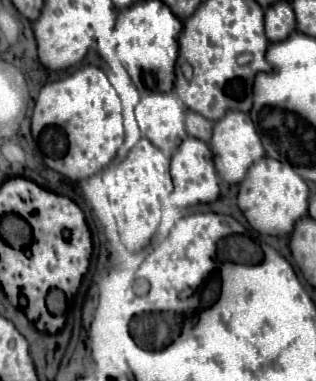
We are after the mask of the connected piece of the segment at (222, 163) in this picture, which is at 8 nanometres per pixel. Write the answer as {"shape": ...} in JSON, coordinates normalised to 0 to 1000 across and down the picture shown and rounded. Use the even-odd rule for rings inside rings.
{"shape":[[[722,294],[722,304],[709,304],[709,315],[690,315],[677,325],[677,357],[671,357],[665,378],[671,378],[671,404],[677,404],[677,430],[684,430],[690,457],[728,483],[759,483],[772,472],[785,441],[810,420],[829,420],[842,409],[823,357],[810,352],[810,336],[804,336],[791,304],[772,294]]]}

